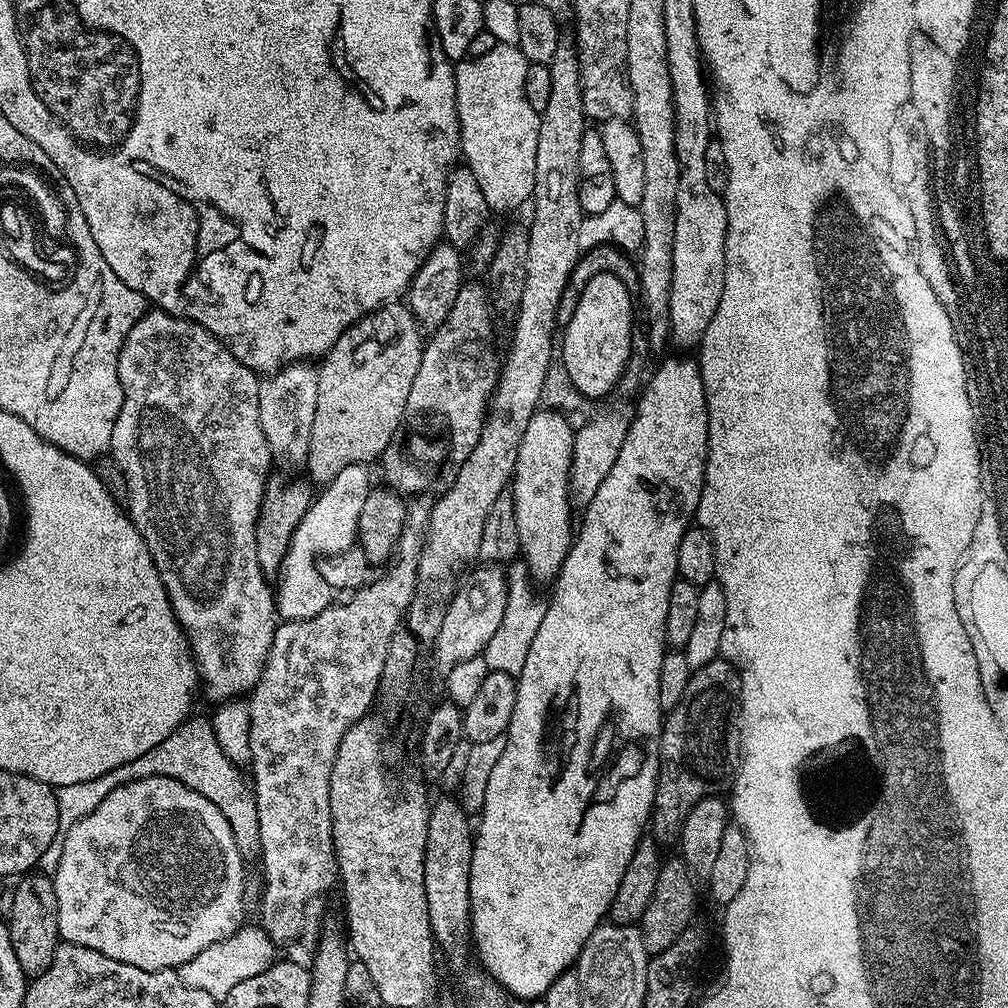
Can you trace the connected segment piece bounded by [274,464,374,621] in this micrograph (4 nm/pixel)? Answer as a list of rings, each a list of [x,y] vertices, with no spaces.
[[[362,464],[346,466],[338,478],[323,489],[324,492],[313,499],[312,505],[306,510],[298,530],[294,530],[292,545],[284,566],[279,573],[280,589],[275,589],[275,606],[277,613],[285,621],[309,620],[322,610],[326,610],[334,600],[334,589],[328,582],[327,575],[316,569],[319,556],[331,558],[339,552],[357,543],[360,527],[358,518],[362,518],[362,505],[366,503],[366,494],[374,487],[374,480],[368,477],[369,469]]]

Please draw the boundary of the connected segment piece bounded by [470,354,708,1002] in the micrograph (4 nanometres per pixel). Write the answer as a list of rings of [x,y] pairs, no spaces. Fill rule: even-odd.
[[[676,355],[680,356],[661,359],[661,364],[656,368],[656,376],[649,378],[640,396],[640,409],[635,409],[626,442],[622,442],[622,450],[618,450],[618,458],[610,474],[606,474],[602,486],[598,486],[594,498],[590,498],[583,509],[584,521],[581,524],[579,521],[572,547],[566,554],[566,562],[562,562],[562,570],[556,575],[552,600],[550,596],[542,626],[538,626],[538,634],[534,634],[534,642],[530,642],[530,654],[526,654],[526,662],[517,679],[514,714],[506,733],[506,750],[502,750],[502,758],[498,758],[490,773],[486,802],[478,813],[478,823],[474,828],[470,866],[470,940],[474,948],[476,944],[481,962],[489,968],[487,971],[491,979],[505,992],[525,1002],[543,997],[550,982],[554,982],[558,974],[569,971],[575,965],[590,934],[594,934],[594,930],[607,917],[614,894],[618,894],[618,882],[622,882],[622,874],[626,874],[626,866],[630,866],[630,858],[634,858],[634,850],[645,835],[652,806],[656,802],[662,727],[658,682],[666,651],[666,606],[670,606],[670,586],[678,578],[678,542],[682,542],[684,529],[693,523],[697,515],[700,495],[705,488],[704,467],[708,461],[708,407],[704,397],[705,384],[700,377],[702,368],[694,361],[687,360],[684,357],[687,355]]]

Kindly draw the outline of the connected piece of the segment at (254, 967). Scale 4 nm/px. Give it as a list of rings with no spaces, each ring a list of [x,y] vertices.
[[[241,927],[239,932],[222,942],[214,942],[206,946],[206,950],[194,954],[190,962],[181,964],[178,971],[182,982],[186,982],[186,986],[194,986],[194,990],[206,990],[210,998],[219,1002],[226,998],[226,994],[230,994],[230,990],[234,990],[234,986],[246,982],[246,978],[254,978],[262,974],[262,970],[277,963],[277,945],[272,943],[272,939],[264,933],[263,928],[248,927]]]

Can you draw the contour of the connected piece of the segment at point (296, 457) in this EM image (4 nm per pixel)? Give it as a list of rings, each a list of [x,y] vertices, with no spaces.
[[[311,363],[287,364],[285,368],[265,375],[258,390],[258,418],[262,422],[262,434],[270,446],[273,457],[284,464],[303,465],[310,450],[310,429],[314,427],[314,409],[318,407],[318,371]]]

